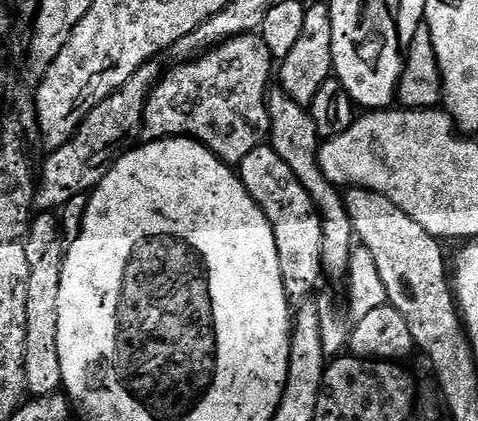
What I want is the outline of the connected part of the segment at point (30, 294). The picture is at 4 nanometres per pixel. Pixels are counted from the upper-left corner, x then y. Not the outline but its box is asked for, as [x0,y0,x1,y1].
[25,247,63,398]

